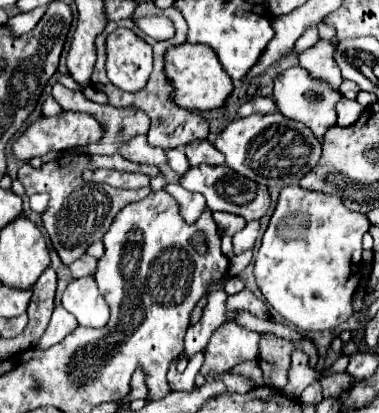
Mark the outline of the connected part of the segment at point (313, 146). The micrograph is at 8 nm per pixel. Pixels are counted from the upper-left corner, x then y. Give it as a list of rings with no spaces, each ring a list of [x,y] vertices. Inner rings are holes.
[[[280,112],[274,114],[252,114],[246,118],[232,120],[214,144],[224,156],[226,164],[240,176],[250,178],[268,188],[298,184],[320,160],[322,146],[308,126],[296,120],[288,120]]]

